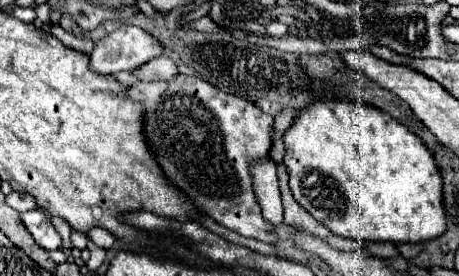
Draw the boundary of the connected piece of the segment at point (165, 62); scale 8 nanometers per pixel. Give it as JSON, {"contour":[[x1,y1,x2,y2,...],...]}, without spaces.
{"contour":[[162,55,158,59,148,61,146,65,142,65,140,69,136,69,132,73,136,77,140,77,142,81,166,81,166,79,174,79,178,75,178,67,170,57]]}

